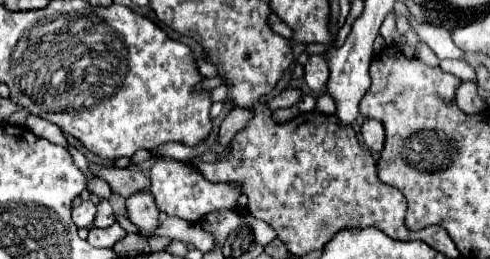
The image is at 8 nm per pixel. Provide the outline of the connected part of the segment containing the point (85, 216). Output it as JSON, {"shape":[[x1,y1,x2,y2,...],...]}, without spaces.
{"shape":[[83,201,79,207,73,209,73,223,77,227,91,227,95,219,95,205,93,201]]}

